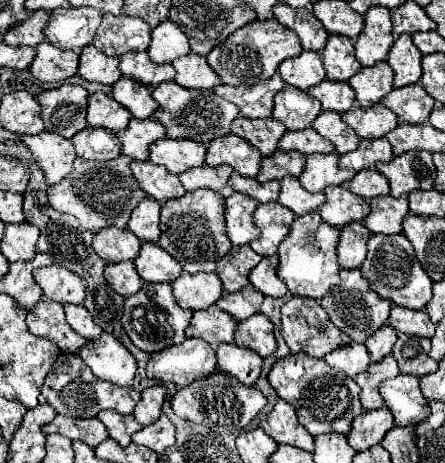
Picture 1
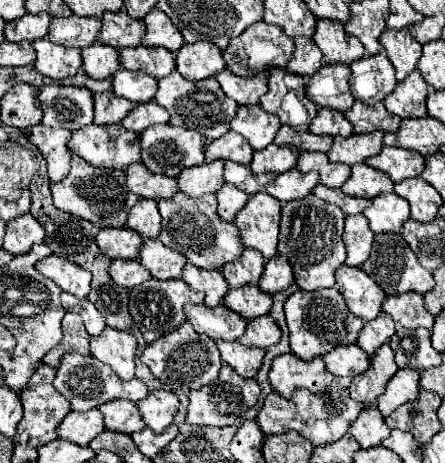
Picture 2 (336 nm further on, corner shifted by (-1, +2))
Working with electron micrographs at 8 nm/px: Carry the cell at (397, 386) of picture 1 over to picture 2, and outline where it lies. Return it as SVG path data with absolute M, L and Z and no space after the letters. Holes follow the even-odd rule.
M400 368L388 382L386 392L378 396L376 406L382 412L382 416L390 416L398 406L404 402L412 402L418 398L418 380L420 380L420 370L412 368Z

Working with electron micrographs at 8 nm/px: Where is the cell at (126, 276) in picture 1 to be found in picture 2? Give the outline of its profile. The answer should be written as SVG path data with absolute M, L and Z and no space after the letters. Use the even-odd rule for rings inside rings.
M112 260L110 276L122 288L134 288L152 278L138 260Z

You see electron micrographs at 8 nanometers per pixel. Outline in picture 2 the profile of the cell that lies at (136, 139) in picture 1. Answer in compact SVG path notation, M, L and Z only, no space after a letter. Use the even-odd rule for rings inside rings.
M150 100L150 102L144 102L144 104L136 104L132 108L132 112L122 120L122 124L132 130L132 132L142 132L146 130L148 126L152 124L166 124L168 122L168 112L166 108L158 106L156 100Z

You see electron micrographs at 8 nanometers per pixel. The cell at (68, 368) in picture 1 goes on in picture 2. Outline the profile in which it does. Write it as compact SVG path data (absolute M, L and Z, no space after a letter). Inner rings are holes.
M64 354L60 358L60 364L56 368L54 386L60 388L60 394L64 394L72 402L72 410L78 410L78 412L98 408L100 404L116 400L116 398L140 402L148 394L148 388L142 380L132 378L132 380L124 382L116 376L116 372L108 364L102 364L94 356L82 356L82 354Z

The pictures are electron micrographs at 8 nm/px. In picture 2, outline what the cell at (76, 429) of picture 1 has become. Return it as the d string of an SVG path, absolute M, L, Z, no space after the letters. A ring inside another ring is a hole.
M98 410L88 412L70 412L58 426L58 436L70 442L76 442L80 446L88 446L92 438L96 438L100 432L104 432L102 414Z

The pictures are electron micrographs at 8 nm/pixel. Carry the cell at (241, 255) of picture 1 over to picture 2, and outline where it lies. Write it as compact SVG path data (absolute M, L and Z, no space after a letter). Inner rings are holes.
M246 248L244 254L240 256L240 260L230 262L228 266L222 268L222 274L224 274L228 286L236 288L236 286L246 286L246 284L258 284L262 270L264 270L262 254L258 250Z

